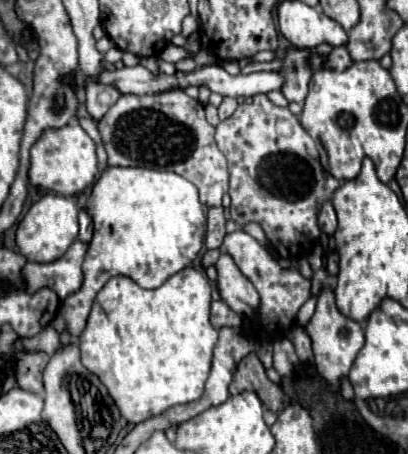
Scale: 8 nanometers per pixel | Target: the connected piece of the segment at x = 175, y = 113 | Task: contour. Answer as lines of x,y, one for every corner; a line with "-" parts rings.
169,90
155,96
121,96
99,122
99,134
109,156
109,166
143,166
153,170
169,170
191,180
199,190
203,206
221,206
223,194
229,190
227,160
215,144
215,128
205,120
205,110
199,100
189,98
183,90

